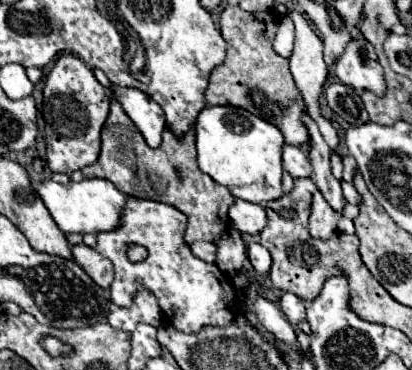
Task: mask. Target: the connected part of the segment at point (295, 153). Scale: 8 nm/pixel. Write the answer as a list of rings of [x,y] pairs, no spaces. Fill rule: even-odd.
[[[283,146],[283,168],[293,176],[293,178],[309,178],[313,176],[313,168],[307,160],[307,154],[301,152],[301,148],[295,146]]]

